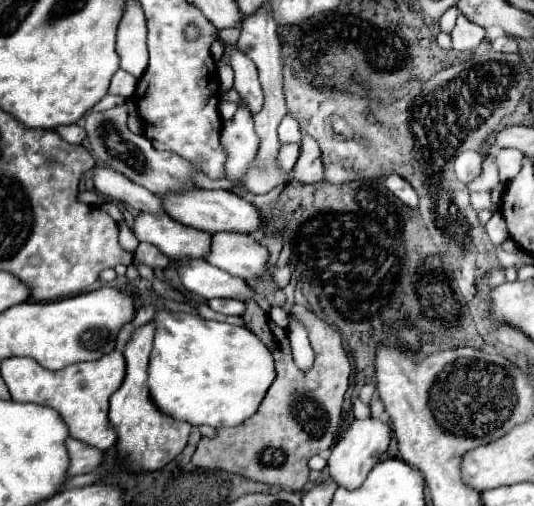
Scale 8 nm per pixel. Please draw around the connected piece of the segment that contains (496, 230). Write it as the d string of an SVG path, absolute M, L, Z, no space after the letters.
M492 215L492 219L484 225L484 229L486 229L486 233L488 233L488 237L490 237L490 241L492 243L502 243L504 239L508 239L508 231L506 231L506 223L504 223L504 219L500 217L500 215Z

